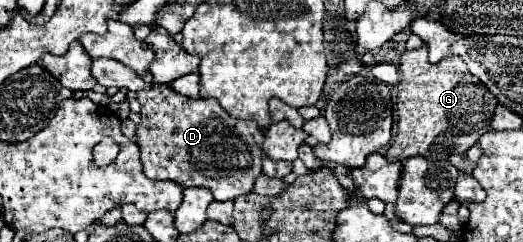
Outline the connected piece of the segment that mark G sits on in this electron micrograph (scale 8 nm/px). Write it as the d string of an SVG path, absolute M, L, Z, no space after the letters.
M420 47L416 51L404 51L398 65L400 81L398 81L398 133L394 143L388 147L386 159L396 163L404 161L414 155L422 155L430 161L442 161L448 159L452 153L466 153L484 133L490 131L490 121L496 109L496 97L480 83L470 71L466 69L466 63L462 59L446 59L446 63L432 65L428 63L426 47Z

